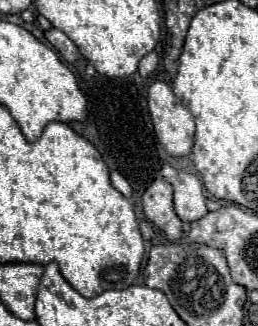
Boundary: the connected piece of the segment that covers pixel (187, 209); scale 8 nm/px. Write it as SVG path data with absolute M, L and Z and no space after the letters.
M169 164L163 166L161 174L173 186L175 212L183 222L193 222L193 220L199 220L207 214L203 184L195 174L175 170Z

